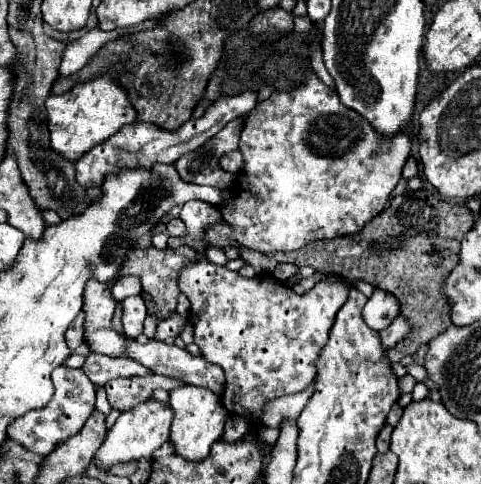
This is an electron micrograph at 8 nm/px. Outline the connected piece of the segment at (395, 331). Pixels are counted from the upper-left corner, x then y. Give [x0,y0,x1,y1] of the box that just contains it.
[379,317,407,349]

